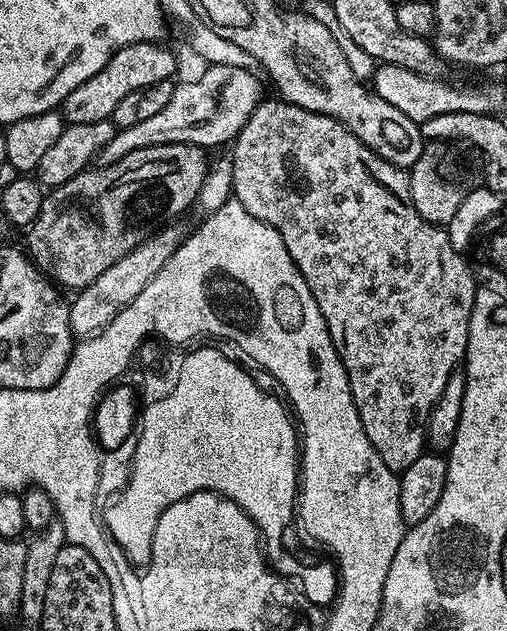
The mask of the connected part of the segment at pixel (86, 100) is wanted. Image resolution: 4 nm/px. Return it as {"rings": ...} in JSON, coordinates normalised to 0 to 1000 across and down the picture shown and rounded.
{"rings":[[[312,65],[308,68],[268,68],[235,78],[235,84],[227,84],[219,90],[219,97],[211,97],[211,103],[203,103],[203,109],[195,109],[195,116],[187,116],[187,122],[164,128],[164,135],[156,135],[156,141],[148,141],[128,155],[128,162],[120,165],[116,174],[130,197],[172,198],[172,192],[213,189],[221,184],[227,166],[235,166],[235,160],[243,160],[243,154],[250,154],[250,147],[266,147],[266,141],[306,135],[306,128],[341,125],[347,120],[349,94],[323,74],[325,71],[323,67]]]}

